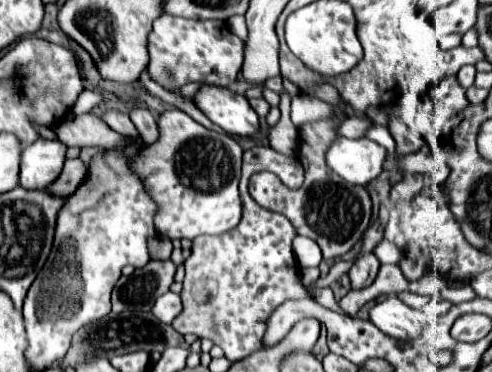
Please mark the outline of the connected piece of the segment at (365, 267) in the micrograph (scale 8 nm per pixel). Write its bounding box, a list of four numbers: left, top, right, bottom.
[348,254,380,288]

